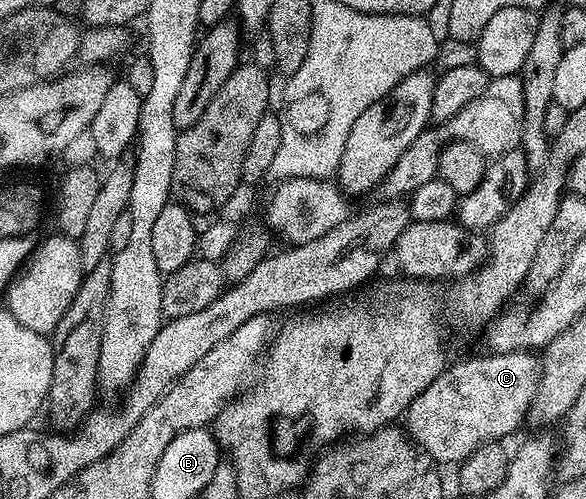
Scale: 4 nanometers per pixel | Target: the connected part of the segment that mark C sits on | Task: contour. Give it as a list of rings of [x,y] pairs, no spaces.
[[[515,350],[514,352],[506,352],[505,354],[494,354],[491,352],[484,354],[482,358],[464,358],[461,362],[453,361],[440,373],[438,380],[434,380],[434,384],[430,384],[430,388],[426,388],[426,392],[422,392],[408,406],[406,411],[406,419],[408,418],[408,423],[406,423],[408,436],[420,449],[425,450],[432,457],[432,461],[437,464],[443,464],[443,462],[453,462],[453,464],[465,462],[479,446],[484,446],[487,442],[500,442],[504,440],[507,434],[514,433],[520,425],[525,425],[528,417],[528,409],[532,407],[532,401],[538,392],[541,359],[535,353],[525,352],[523,350]]]

